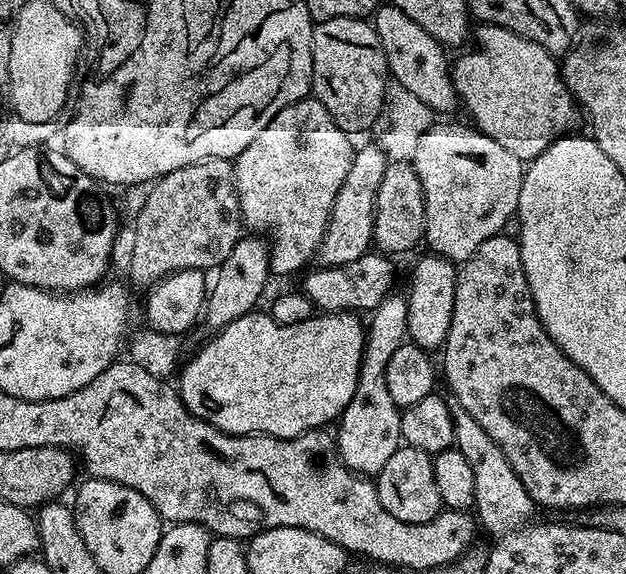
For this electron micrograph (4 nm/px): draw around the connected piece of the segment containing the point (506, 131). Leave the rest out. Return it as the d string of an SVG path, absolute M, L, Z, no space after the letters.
M482 24L480 28L477 33L477 49L466 48L466 53L451 65L460 102L463 109L465 105L469 112L468 120L479 132L495 139L499 147L507 147L507 151L511 151L511 155L518 157L522 163L534 161L543 155L543 151L547 151L547 147L551 147L555 139L576 130L573 128L579 118L578 106L561 79L559 61L554 54L548 53L539 43L515 35L501 25Z

